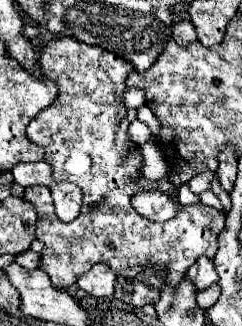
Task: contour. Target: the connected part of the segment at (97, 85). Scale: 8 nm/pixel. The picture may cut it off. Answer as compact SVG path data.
M62 36L42 48L38 66L46 78L58 84L60 94L50 108L28 124L28 138L46 150L52 178L56 182L70 180L80 186L84 194L80 216L66 224L54 216L52 196L46 186L24 190L24 200L38 212L36 238L44 244L40 268L50 276L56 288L72 286L76 278L88 272L96 262L108 264L118 276L144 280L148 286L176 286L198 256L216 254L218 234L224 228L224 212L196 204L180 208L176 218L162 224L144 220L134 212L130 204L132 192L144 188L174 192L174 186L168 184L166 178L158 182L130 180L142 166L140 148L128 140L126 108L122 106L124 80L132 64L100 46Z

